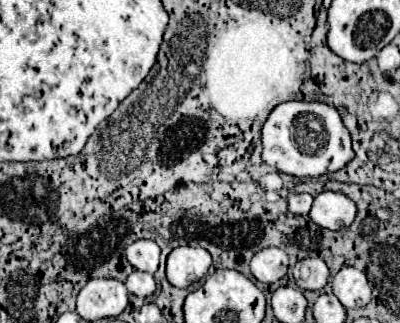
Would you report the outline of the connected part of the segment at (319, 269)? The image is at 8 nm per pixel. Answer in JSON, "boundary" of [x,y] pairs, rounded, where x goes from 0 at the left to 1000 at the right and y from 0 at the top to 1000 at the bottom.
{"boundary":[[[753,802],[733,827],[733,851],[738,851],[738,876],[753,895],[793,901],[818,882],[823,833],[808,802]]]}

